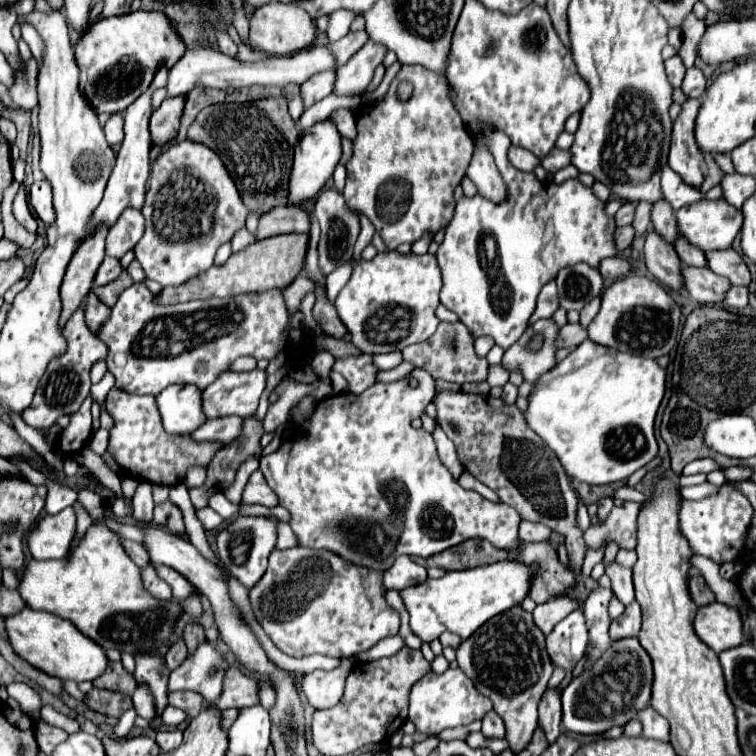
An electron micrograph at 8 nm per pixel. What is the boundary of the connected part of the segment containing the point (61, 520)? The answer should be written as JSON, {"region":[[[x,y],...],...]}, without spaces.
{"region":[[[63,509],[57,515],[43,515],[27,535],[27,549],[33,559],[63,559],[75,535],[75,511]]]}

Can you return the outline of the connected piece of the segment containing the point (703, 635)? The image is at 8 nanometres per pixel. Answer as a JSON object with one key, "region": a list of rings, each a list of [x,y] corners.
{"region":[[[711,603],[699,607],[693,619],[695,635],[715,653],[737,647],[743,643],[743,623],[733,607]]]}

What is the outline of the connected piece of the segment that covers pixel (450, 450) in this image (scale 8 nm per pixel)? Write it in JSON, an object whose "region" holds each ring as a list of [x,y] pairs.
{"region":[[[435,425],[433,439],[435,439],[435,443],[437,443],[437,453],[439,453],[441,463],[443,463],[443,465],[445,465],[445,467],[455,475],[453,479],[459,479],[459,477],[461,477],[461,471],[465,471],[465,467],[459,463],[453,443],[447,439],[447,435],[441,431],[439,425]]]}

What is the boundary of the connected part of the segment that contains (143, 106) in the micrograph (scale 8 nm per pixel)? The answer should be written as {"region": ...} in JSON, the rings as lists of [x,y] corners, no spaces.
{"region":[[[161,63],[155,71],[153,77],[153,85],[149,85],[149,89],[137,99],[133,101],[127,109],[125,109],[125,139],[123,145],[117,153],[117,165],[109,177],[107,189],[105,189],[105,197],[101,201],[101,205],[97,207],[97,211],[93,213],[93,221],[91,221],[91,231],[99,225],[99,223],[107,223],[113,225],[117,221],[117,217],[121,215],[121,211],[125,207],[135,207],[141,209],[143,201],[145,201],[145,185],[149,179],[149,147],[151,147],[151,137],[149,137],[149,115],[153,113],[151,107],[151,93],[159,87],[165,87],[165,79],[169,75],[169,67],[165,63]]]}

